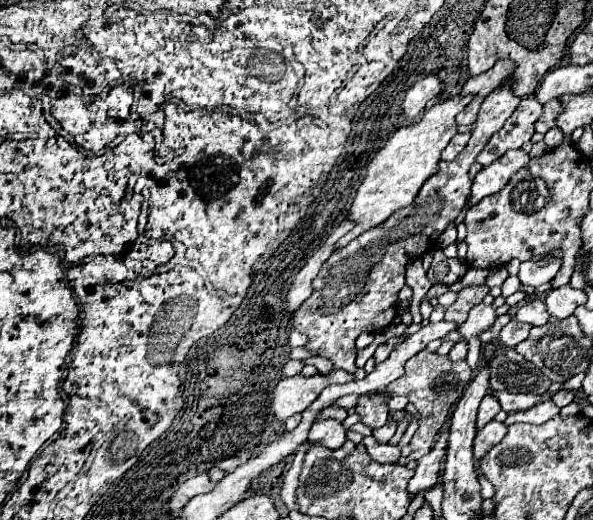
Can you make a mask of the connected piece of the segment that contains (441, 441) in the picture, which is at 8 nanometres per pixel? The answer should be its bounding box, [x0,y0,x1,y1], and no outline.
[409,429,449,493]

